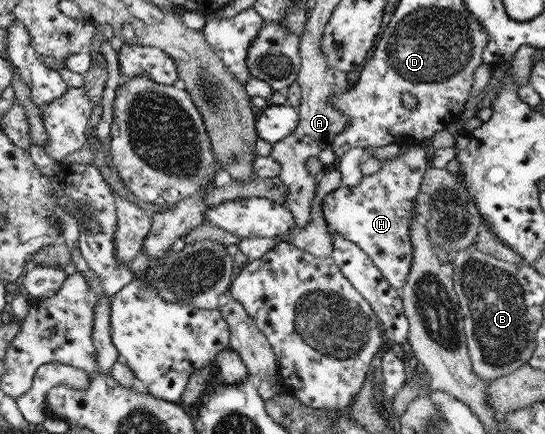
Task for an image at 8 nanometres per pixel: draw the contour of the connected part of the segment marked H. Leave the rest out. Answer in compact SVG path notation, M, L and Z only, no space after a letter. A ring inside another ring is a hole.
M429 141L405 146L406 150L398 154L398 158L384 160L378 172L363 176L356 187L340 185L326 195L321 208L329 235L340 232L358 245L396 290L404 286L412 265L414 248L410 240L410 221L414 217L420 183L430 168L432 151Z

